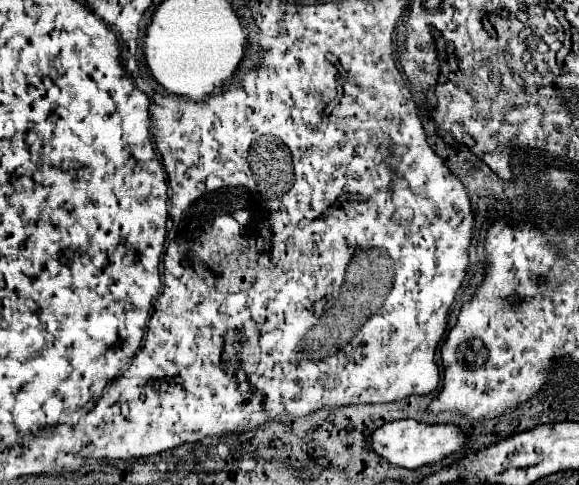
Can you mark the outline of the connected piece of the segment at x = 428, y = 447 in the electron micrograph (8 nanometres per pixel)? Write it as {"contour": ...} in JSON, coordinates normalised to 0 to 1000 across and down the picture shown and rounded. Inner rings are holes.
{"contour":[[[699,864],[699,868],[679,868],[655,880],[651,889],[644,889],[634,913],[651,938],[668,946],[672,955],[699,967],[724,967],[731,959],[744,959],[793,930],[803,918],[803,897],[786,876],[734,876],[713,864]]]}

